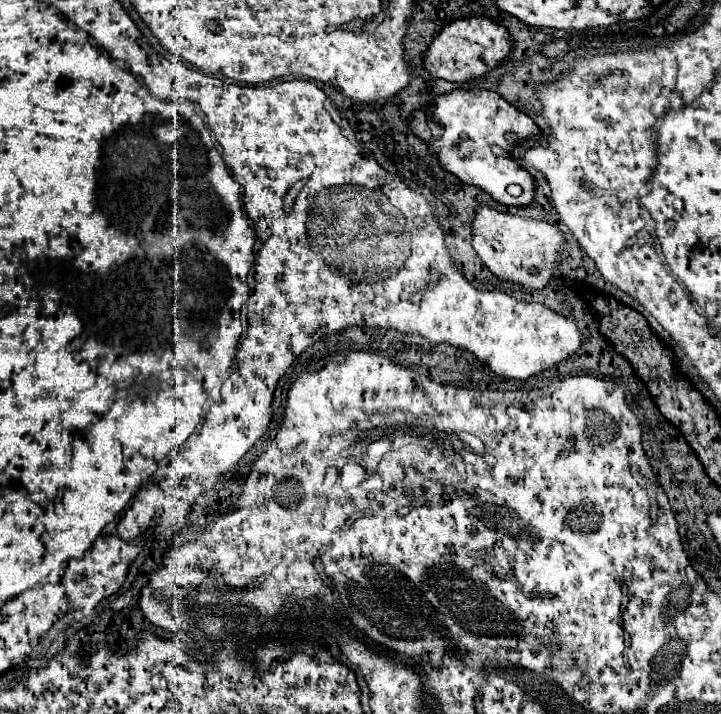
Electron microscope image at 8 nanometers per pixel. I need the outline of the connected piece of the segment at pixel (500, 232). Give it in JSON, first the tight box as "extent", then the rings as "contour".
{"extent":[473,206,565,290],"contour":[[[479,206],[475,212],[473,250],[501,280],[513,280],[531,290],[541,290],[555,276],[563,248],[565,234],[555,224],[521,216],[507,216],[493,206]]]}

